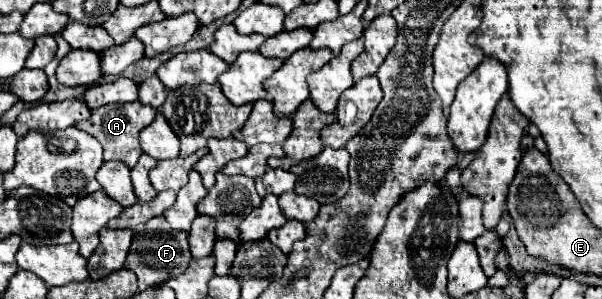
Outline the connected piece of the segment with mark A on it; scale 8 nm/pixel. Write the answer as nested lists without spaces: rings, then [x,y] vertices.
[[[132,101],[132,103],[124,103],[124,105],[104,105],[100,109],[96,109],[90,119],[78,121],[74,127],[90,133],[92,137],[96,137],[100,141],[106,161],[118,159],[118,161],[124,161],[132,169],[142,155],[142,149],[138,143],[138,133],[146,125],[150,125],[154,117],[156,117],[156,109],[152,109],[150,105],[142,105],[140,101]]]

